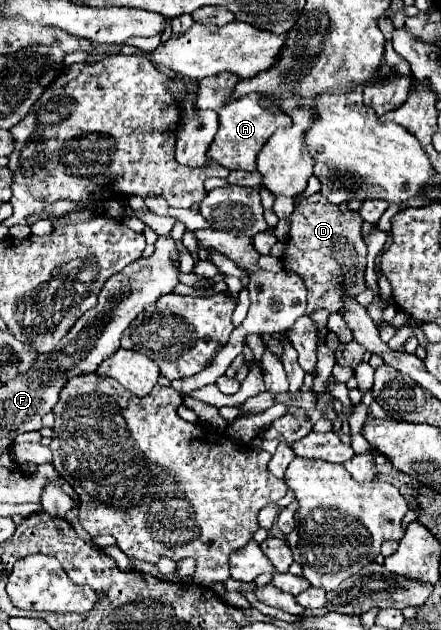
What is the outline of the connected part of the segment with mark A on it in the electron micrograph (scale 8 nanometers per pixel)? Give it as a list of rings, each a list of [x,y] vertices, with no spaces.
[[[249,94],[245,98],[227,102],[219,110],[219,132],[209,148],[209,160],[219,162],[227,170],[255,170],[255,158],[261,152],[263,144],[273,136],[277,128],[289,128],[291,118],[287,114],[271,114],[271,110],[263,110],[259,106],[259,94]]]

